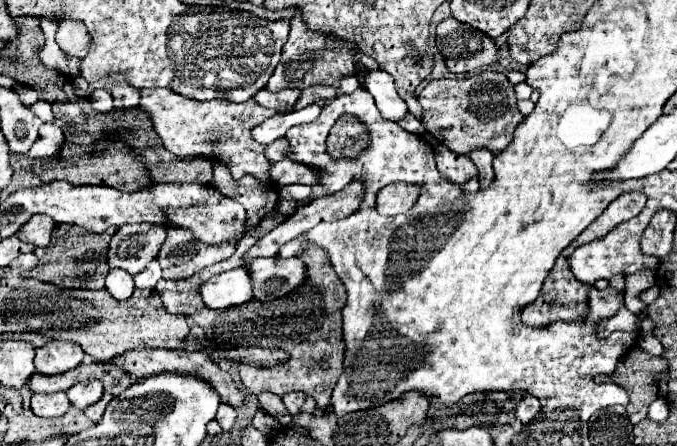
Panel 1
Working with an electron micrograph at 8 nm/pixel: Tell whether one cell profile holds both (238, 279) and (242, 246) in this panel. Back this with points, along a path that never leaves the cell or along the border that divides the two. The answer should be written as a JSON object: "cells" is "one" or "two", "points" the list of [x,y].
{"cells":"two","points":[[244,267],[222,271],[209,278],[207,282],[203,282],[199,286],[199,294],[203,304],[211,310],[242,306],[254,299]]}

